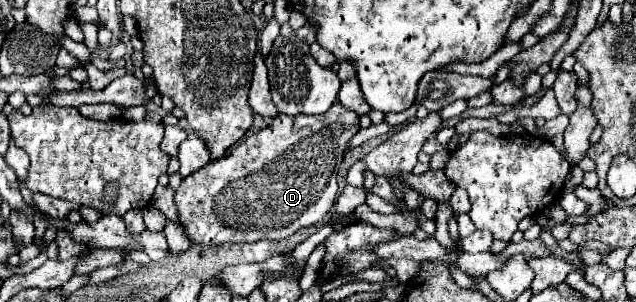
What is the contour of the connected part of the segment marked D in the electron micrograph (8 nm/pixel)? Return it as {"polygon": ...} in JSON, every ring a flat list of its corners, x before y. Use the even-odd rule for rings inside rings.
{"polygon":[[335,102,323,116,307,116,307,114,285,116,285,114,279,114,273,120,273,124,269,124,261,132,249,136,247,140,243,140,237,148,233,148,231,154,227,154,227,156,223,156,219,160,213,160,211,164,207,164,207,168,201,168,201,170,193,172,191,176,183,178,183,182,181,182,181,186,177,188,177,194,175,194,175,204,179,208,179,222,185,226,187,236,193,242,207,244,207,246,217,246,217,244,227,244,227,242,255,242,255,240,263,240,263,238,283,240,283,238,295,234,297,230,301,230,301,228,307,228,307,226,313,226,313,224,321,222,325,218,325,214,331,210,331,206,333,206,333,202,337,198,337,170,339,170,339,166,343,162,343,156,347,152,347,144,357,134,357,130,359,130,359,116,355,112,349,112,339,102],[251,198,259,198,257,208,249,208]]}

